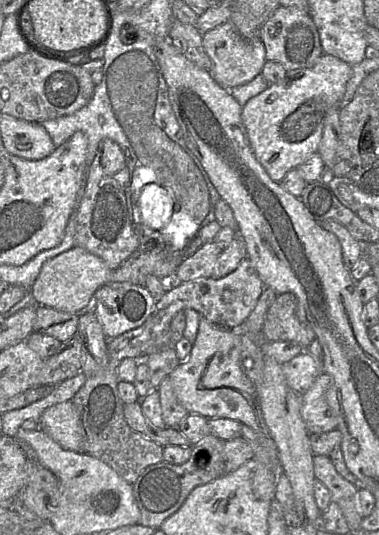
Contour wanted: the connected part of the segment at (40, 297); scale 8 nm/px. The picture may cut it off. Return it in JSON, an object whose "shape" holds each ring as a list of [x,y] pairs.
{"shape":[[[74,246],[71,249],[47,260],[30,288],[30,296],[36,305],[45,305],[57,310],[79,314],[91,304],[97,289],[111,281],[119,282],[136,279],[139,271],[134,271],[131,264],[121,264],[111,268],[99,257],[85,249]]]}

